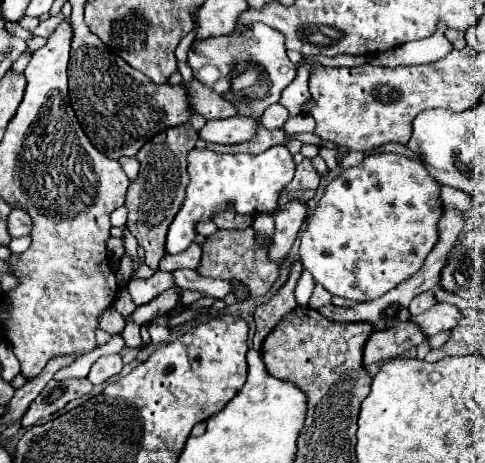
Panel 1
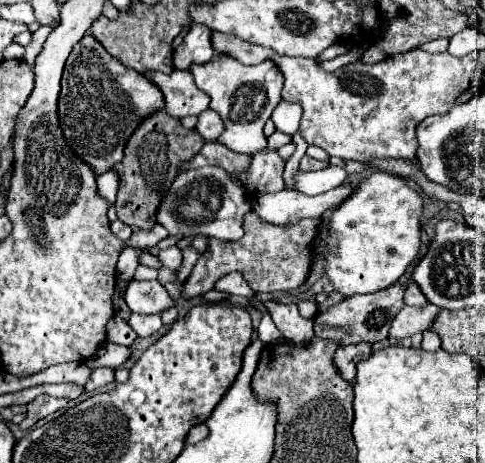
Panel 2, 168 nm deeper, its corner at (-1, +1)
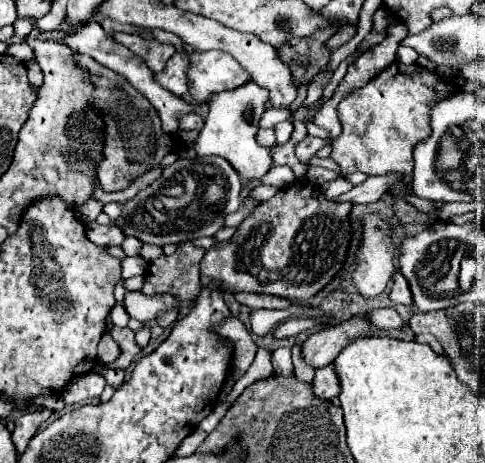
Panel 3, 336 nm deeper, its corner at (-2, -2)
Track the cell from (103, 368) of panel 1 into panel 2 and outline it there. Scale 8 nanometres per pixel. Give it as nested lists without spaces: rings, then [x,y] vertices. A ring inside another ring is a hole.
[[[98,367],[92,371],[90,379],[86,381],[84,385],[84,391],[94,391],[94,389],[100,389],[104,385],[110,385],[114,381],[114,369],[110,367]]]

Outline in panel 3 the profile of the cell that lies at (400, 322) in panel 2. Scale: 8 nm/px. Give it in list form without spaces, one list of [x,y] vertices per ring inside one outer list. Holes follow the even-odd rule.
[[[375,308],[369,312],[369,318],[381,330],[401,330],[403,326],[407,326],[407,322],[395,308]]]

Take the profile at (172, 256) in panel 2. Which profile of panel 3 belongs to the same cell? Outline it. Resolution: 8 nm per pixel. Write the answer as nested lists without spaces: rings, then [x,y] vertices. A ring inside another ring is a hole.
[[[131,256],[131,258],[125,258],[121,262],[121,270],[123,270],[123,278],[131,278],[131,276],[137,276],[137,274],[145,274],[147,272],[147,266],[149,262],[141,256]]]

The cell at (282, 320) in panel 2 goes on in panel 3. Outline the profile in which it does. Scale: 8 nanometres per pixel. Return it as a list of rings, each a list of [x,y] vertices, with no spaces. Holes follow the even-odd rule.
[[[293,344],[291,348],[293,352],[293,364],[295,364],[295,376],[301,380],[301,382],[311,382],[313,380],[313,374],[315,374],[315,368],[309,366],[307,362],[303,362],[303,354],[301,354],[301,346],[299,344]]]

